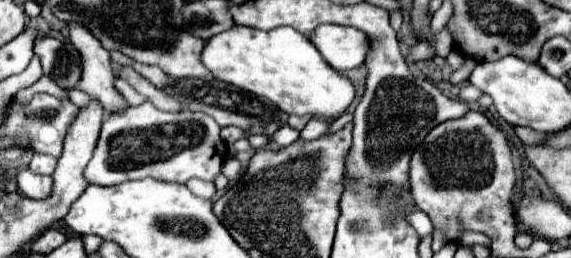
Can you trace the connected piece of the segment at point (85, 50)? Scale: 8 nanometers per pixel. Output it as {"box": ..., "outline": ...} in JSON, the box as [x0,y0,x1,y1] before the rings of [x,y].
{"box":[70,23,128,111],"outline":[[[70,23],[70,41],[82,53],[82,81],[76,89],[86,91],[94,97],[106,111],[122,111],[128,107],[126,99],[114,87],[114,69],[110,53],[100,45],[100,41],[78,23]]]}

